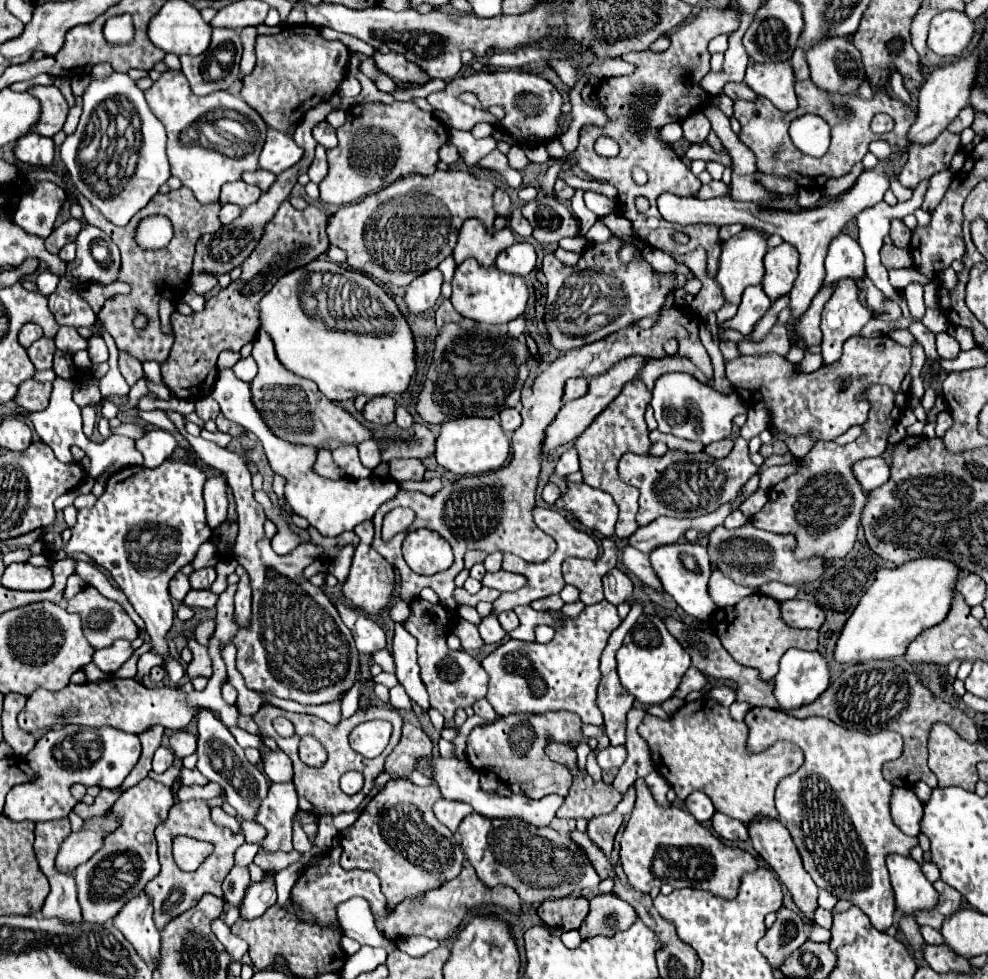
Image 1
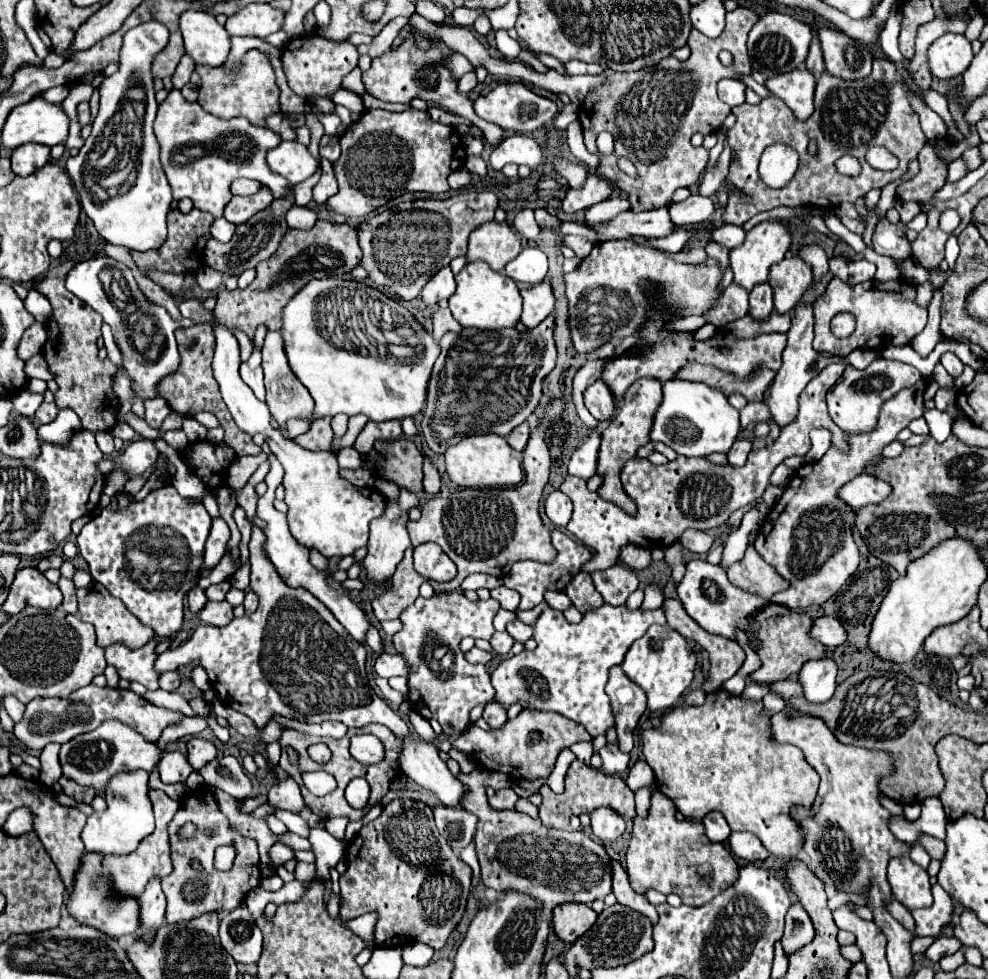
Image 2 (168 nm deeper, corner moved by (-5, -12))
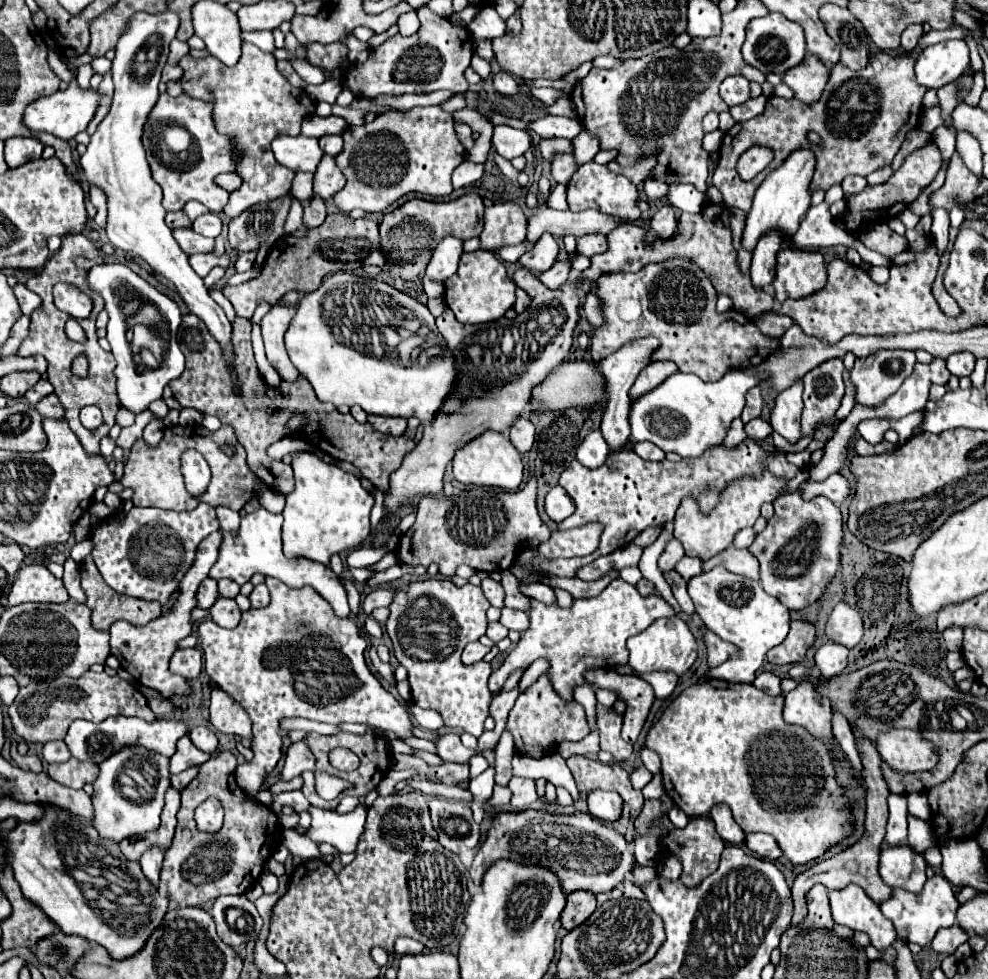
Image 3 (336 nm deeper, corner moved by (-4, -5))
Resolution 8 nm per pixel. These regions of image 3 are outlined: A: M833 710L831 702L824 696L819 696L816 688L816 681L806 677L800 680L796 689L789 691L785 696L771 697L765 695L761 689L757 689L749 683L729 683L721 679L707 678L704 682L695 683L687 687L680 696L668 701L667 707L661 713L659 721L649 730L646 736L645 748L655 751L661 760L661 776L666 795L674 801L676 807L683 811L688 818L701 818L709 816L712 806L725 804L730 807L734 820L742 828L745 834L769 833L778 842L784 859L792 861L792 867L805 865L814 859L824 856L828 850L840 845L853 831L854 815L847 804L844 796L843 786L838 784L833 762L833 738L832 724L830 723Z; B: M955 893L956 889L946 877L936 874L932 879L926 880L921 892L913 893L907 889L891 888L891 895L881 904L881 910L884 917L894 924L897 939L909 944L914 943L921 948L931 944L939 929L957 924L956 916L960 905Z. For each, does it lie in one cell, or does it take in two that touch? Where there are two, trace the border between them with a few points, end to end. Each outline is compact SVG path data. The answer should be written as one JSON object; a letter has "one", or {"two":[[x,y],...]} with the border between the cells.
{"A":{"two":[[785,696],[782,717],[792,724],[800,724],[832,752]]},"B":"one"}

